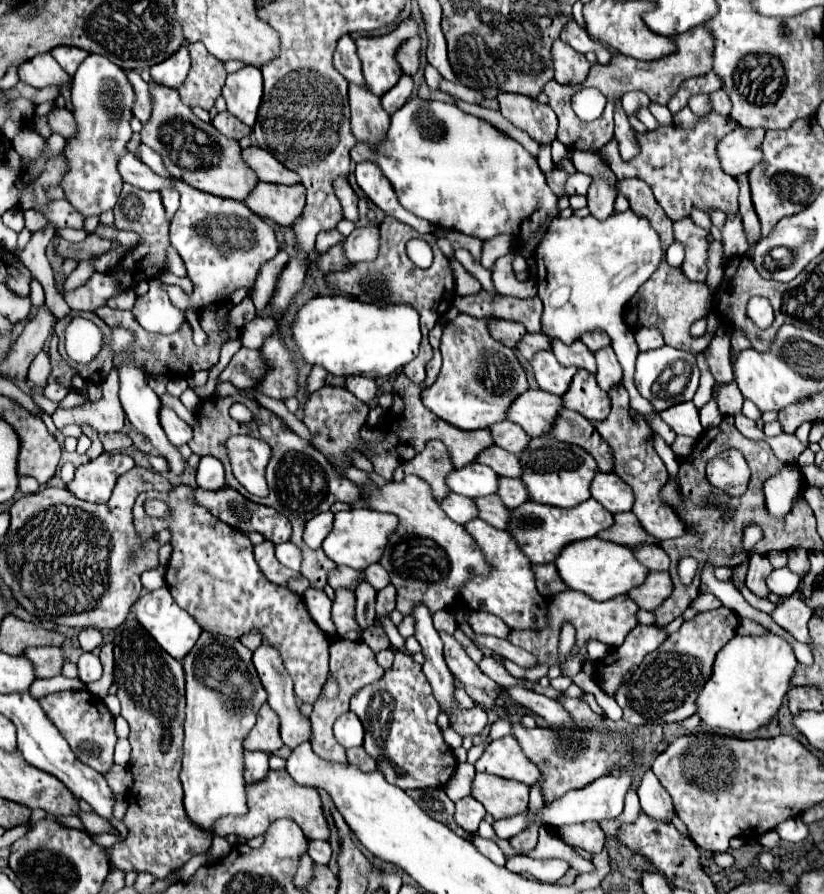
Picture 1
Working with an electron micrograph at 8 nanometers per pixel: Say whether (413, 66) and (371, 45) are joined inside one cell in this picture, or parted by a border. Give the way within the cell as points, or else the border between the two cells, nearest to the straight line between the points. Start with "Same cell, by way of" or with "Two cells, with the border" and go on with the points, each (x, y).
Two cells, with the border (404, 73), (396, 59), (397, 52), (407, 40), (417, 35)

